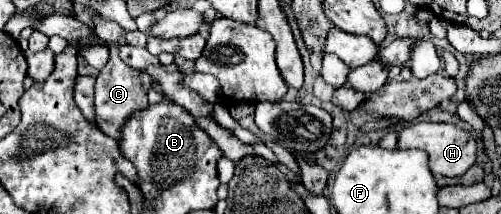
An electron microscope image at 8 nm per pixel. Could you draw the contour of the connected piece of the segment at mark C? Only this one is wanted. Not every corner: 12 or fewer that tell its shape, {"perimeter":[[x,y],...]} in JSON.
{"perimeter":[[117,47],[95,81],[99,129],[121,141],[121,127],[149,107],[139,71]]}

